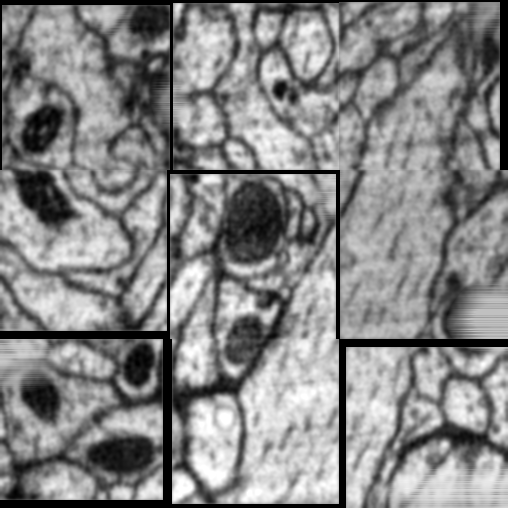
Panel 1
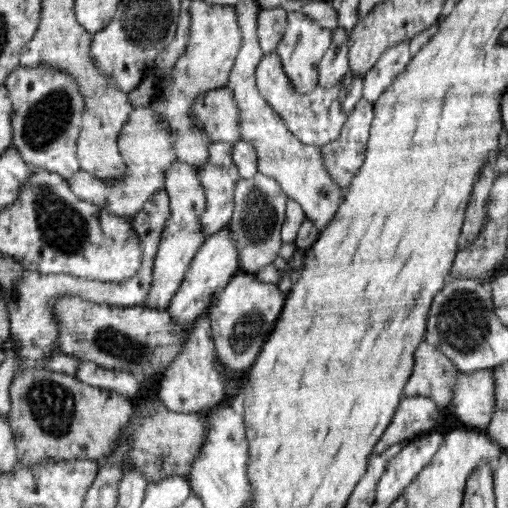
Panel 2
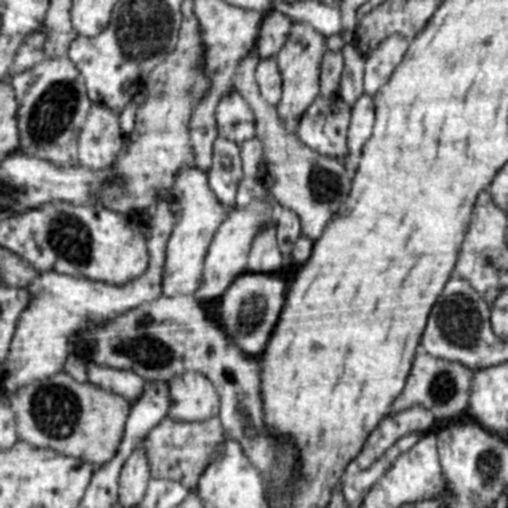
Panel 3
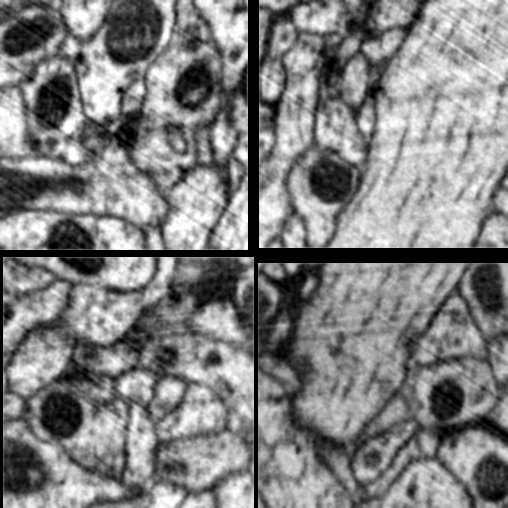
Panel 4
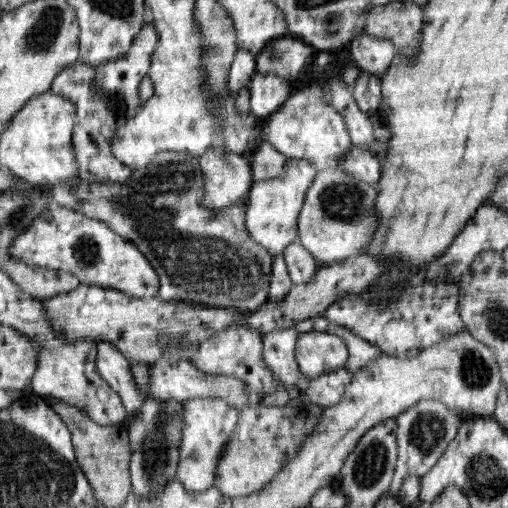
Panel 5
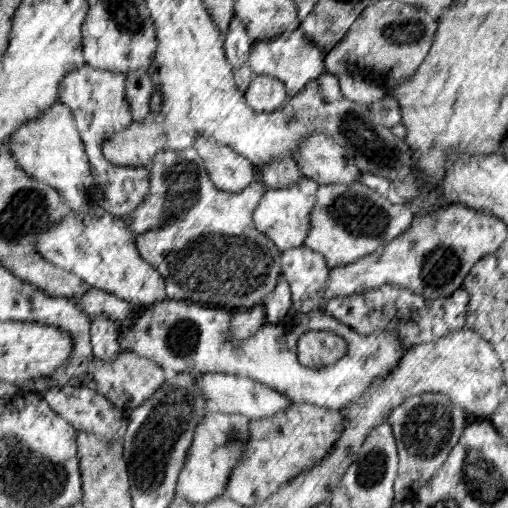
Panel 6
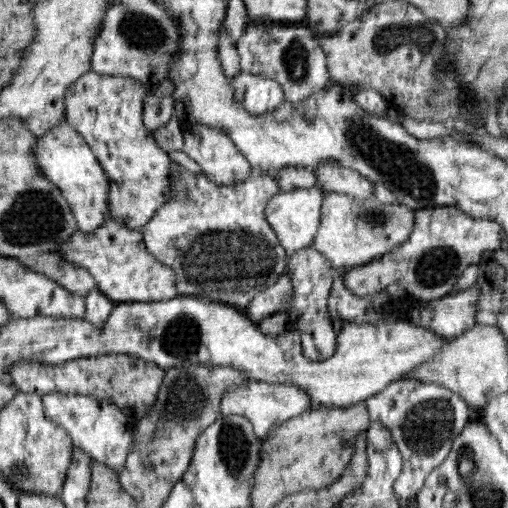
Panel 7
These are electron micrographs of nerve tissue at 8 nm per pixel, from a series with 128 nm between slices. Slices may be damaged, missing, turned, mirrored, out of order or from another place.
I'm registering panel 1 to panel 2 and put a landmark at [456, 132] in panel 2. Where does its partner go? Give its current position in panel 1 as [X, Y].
[448, 133]

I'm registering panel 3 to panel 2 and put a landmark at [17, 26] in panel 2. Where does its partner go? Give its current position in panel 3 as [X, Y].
[17, 26]

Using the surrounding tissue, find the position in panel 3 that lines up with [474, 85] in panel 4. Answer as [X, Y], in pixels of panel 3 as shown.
[469, 91]

